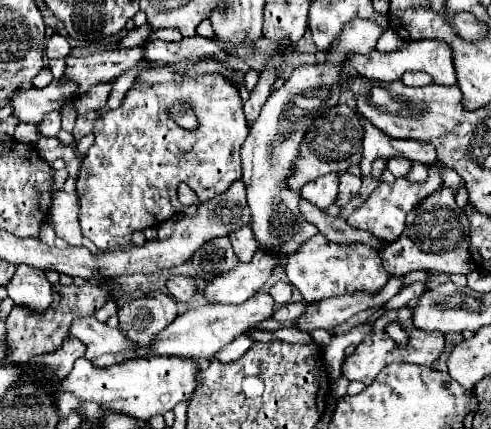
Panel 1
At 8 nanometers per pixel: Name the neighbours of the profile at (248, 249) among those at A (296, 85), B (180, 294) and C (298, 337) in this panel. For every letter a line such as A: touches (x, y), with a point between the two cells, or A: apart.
A: touches (253, 235)
B: apart
C: apart

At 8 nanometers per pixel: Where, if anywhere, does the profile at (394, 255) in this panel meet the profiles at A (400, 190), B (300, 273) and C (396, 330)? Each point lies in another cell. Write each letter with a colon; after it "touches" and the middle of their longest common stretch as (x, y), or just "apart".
A: touches (410, 211)
B: touches (382, 266)
C: apart

